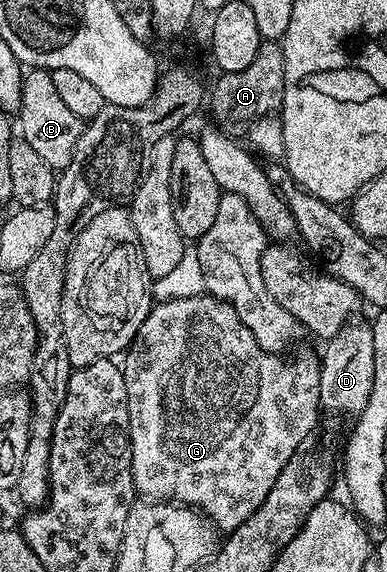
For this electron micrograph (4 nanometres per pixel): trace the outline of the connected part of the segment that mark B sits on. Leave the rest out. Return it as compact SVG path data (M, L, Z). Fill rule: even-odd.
M28 68L23 75L17 125L23 128L22 140L27 141L29 147L33 147L33 151L37 151L37 155L41 155L41 159L45 159L45 163L49 163L56 171L63 170L71 162L73 151L85 128L85 122L69 111L60 93L54 89L50 72L32 68Z

